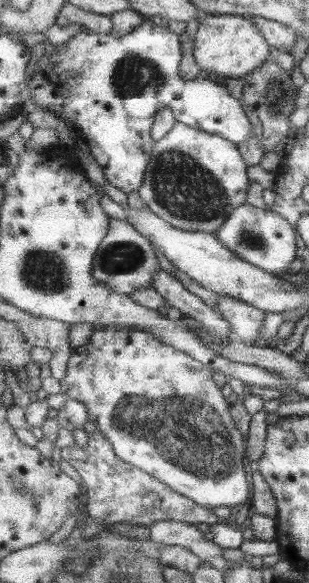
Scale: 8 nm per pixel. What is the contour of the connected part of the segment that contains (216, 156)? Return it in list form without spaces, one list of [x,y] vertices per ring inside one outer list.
[[[179,122],[165,140],[154,145],[154,158],[140,196],[175,227],[217,233],[237,208],[248,204],[252,182],[250,165],[237,143]]]

